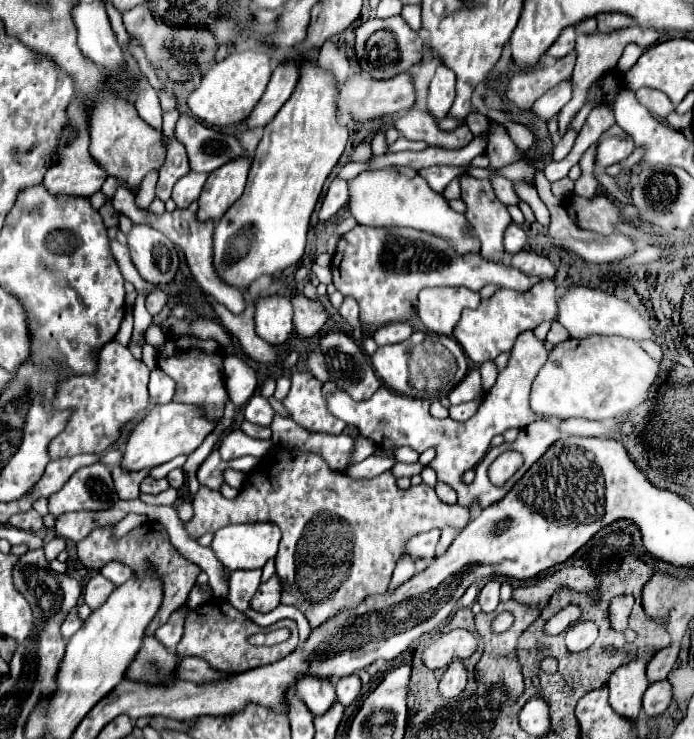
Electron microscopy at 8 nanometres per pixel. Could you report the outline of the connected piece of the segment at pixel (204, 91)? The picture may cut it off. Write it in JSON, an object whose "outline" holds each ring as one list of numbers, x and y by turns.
{"outline":[[237,49,237,51,229,53,225,59,215,61,207,69,199,87,189,95,187,105,197,119,201,119,209,125,217,125,217,127,237,125,257,105,259,97,263,95,263,91,269,83,271,71,273,71,273,67,271,67,271,59,267,57,267,53,261,53,255,49,245,49,245,51]]}

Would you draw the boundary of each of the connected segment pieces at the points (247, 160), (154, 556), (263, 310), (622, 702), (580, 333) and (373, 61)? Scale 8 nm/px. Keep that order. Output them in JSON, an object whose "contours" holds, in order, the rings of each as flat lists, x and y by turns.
{"contours":[[[237,157,221,169,209,173,209,179,199,197,199,217,203,221,217,221,243,195,253,157]],[[147,521,147,523,135,527,133,531,129,531,127,535,123,535,119,539,113,537,113,527,109,527,109,525,105,529,95,529,93,533,89,533,89,537,85,537,85,541,77,543,77,555,79,555,79,561,85,567,91,567,91,569,101,569,105,563,109,563,113,559,123,561,135,573,141,571,141,567,147,561,151,561,157,567,157,571,165,577,163,579,163,583,165,583,165,599,163,599,163,605,161,605,159,613,155,615,155,621,151,621,151,625,147,627,149,635,153,635,163,623,167,623,171,613,177,611,187,601,187,595,189,595,191,587,195,585,197,575,201,573,199,565,193,565,193,561,189,561,189,559,181,557,181,553,177,553,177,549,169,541,167,529,159,521]],[[283,295,257,297,255,303,255,331,271,345,281,345,291,335,291,301]],[[635,657,629,663,621,665,609,679,607,687,611,697,609,703,627,721,635,721,641,711,641,697,645,689,649,687,649,681,645,677,645,669,649,665,649,659]],[[569,287,563,297,557,299,557,323,561,323,567,331,569,337,589,337,589,335,621,335,639,344,642,341,652,341,659,347,656,335,653,335,651,327,647,321,639,315,637,309,633,309,629,303,599,291,599,289,589,289,589,287]],[[399,15,389,19,363,21,355,33,355,57,359,61,359,67,371,77,377,77,377,81,385,81,389,77,409,71,423,57,423,39]]]}

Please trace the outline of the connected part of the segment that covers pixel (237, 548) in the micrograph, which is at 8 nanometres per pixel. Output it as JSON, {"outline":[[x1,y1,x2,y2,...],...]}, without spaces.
{"outline":[[257,521,257,523,237,523,227,525,215,533,211,549,215,551,217,559,231,571,235,569,261,569,267,559,277,555,281,541,281,529,271,521]]}

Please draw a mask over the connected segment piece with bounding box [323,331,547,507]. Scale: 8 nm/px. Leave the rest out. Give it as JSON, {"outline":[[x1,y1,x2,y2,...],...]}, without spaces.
{"outline":[[525,331,517,337,507,367,499,373,497,383,491,387,491,391,485,395,485,403,479,407,479,411,465,423,457,423,453,419,435,419,429,413,429,401,427,399,413,399,399,393,391,393,387,387,379,387,377,393,367,401,353,401,347,393,337,389,333,381,327,381,323,385,323,395,327,399,329,411,345,421,347,425,355,425,363,437,375,441,377,445,383,443,383,447,399,447,407,445,415,449,417,453,423,453,429,447,437,449,435,459,429,463,431,469,437,473,437,481,447,483,453,487,459,495,459,503,463,507,469,507,473,499,479,497,479,493,473,493,469,485,463,483,463,473,467,469,473,469,481,457,489,451,489,443,495,435,505,433,511,427,523,429,529,423,537,421,535,413,529,409,531,383,535,375,539,373,541,365,547,361,547,349,541,341,533,337,533,331]]}

